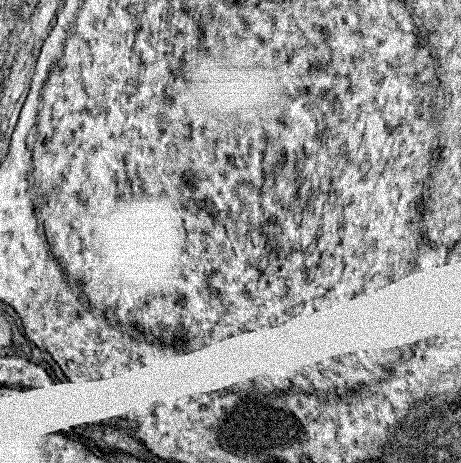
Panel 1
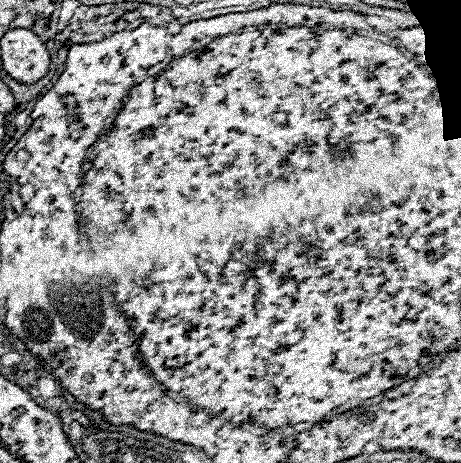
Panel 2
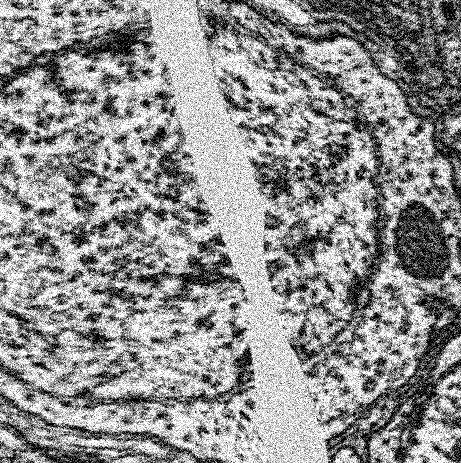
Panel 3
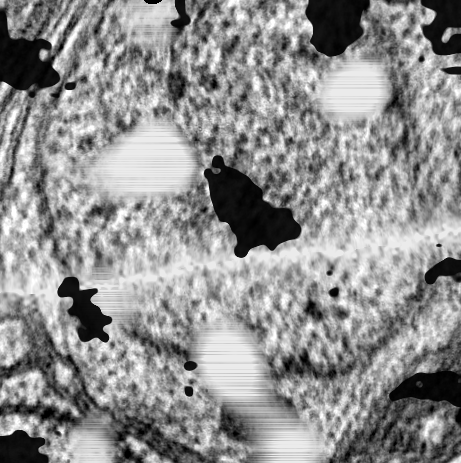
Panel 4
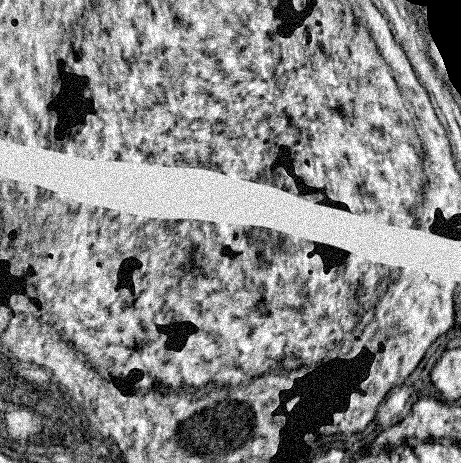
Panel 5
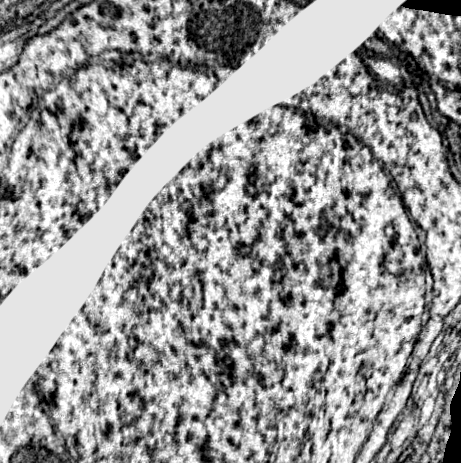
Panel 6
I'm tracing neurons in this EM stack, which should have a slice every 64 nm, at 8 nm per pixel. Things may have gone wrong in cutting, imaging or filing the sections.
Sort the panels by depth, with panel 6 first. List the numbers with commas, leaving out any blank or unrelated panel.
6, 1, 2, 4, 5, 3

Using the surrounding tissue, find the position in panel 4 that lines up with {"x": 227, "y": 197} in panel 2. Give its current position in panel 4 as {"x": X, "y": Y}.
{"x": 189, "y": 213}

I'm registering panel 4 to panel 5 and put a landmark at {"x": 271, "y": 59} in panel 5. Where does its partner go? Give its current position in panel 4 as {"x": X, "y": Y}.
{"x": 180, "y": 56}

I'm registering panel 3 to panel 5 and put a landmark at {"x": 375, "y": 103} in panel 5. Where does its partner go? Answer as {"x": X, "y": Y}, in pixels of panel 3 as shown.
{"x": 72, "y": 371}

